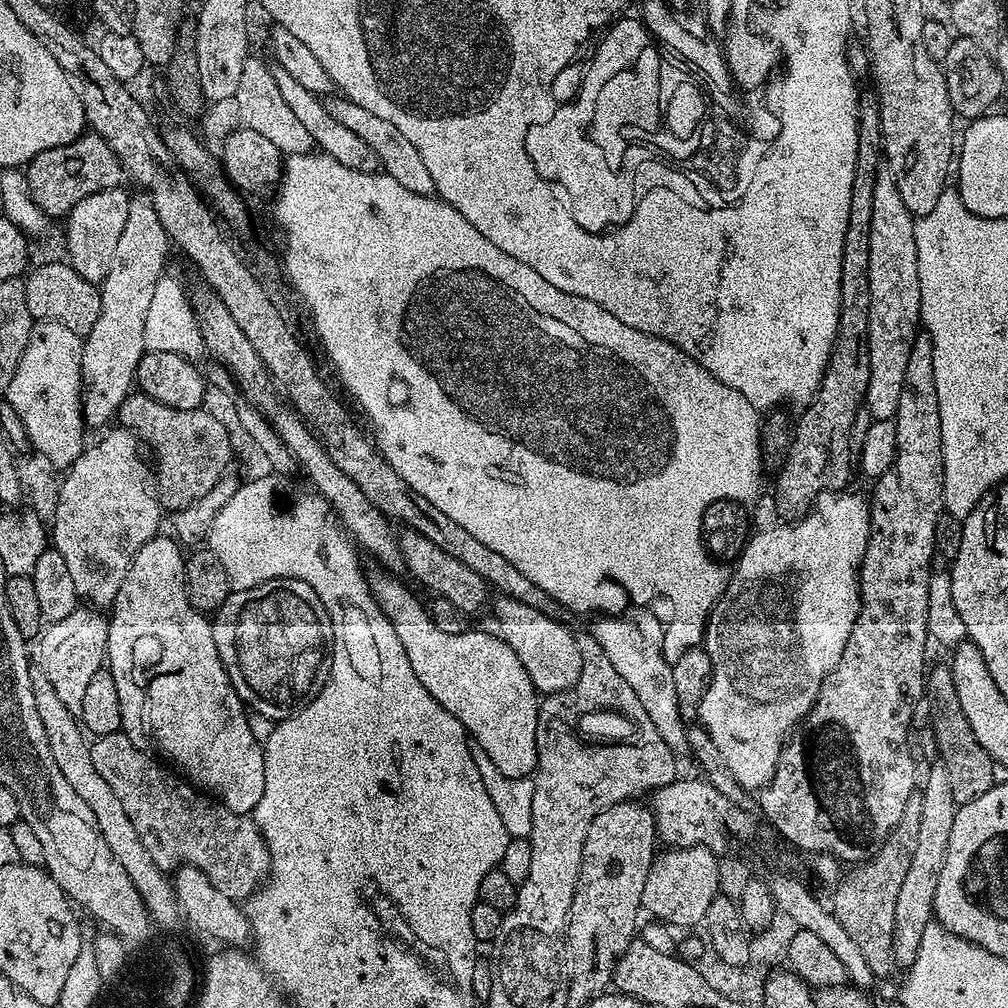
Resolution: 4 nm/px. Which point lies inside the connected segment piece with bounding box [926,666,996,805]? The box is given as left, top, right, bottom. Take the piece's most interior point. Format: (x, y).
(971, 771)

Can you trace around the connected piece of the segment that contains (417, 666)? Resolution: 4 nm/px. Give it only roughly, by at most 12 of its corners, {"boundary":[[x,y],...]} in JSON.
{"boundary":[[393,573],[368,586],[418,682],[510,778],[538,693],[499,635],[446,634]]}

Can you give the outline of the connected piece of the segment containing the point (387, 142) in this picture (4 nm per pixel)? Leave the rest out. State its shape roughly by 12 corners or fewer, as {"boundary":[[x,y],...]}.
{"boundary":[[343,94],[323,103],[358,134],[405,192],[436,187],[414,142],[398,126]]}

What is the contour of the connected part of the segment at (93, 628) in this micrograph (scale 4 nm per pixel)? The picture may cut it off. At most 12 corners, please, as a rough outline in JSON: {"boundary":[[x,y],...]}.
{"boundary":[[77,606],[45,627],[40,660],[54,694],[82,710],[105,667],[109,617]]}

